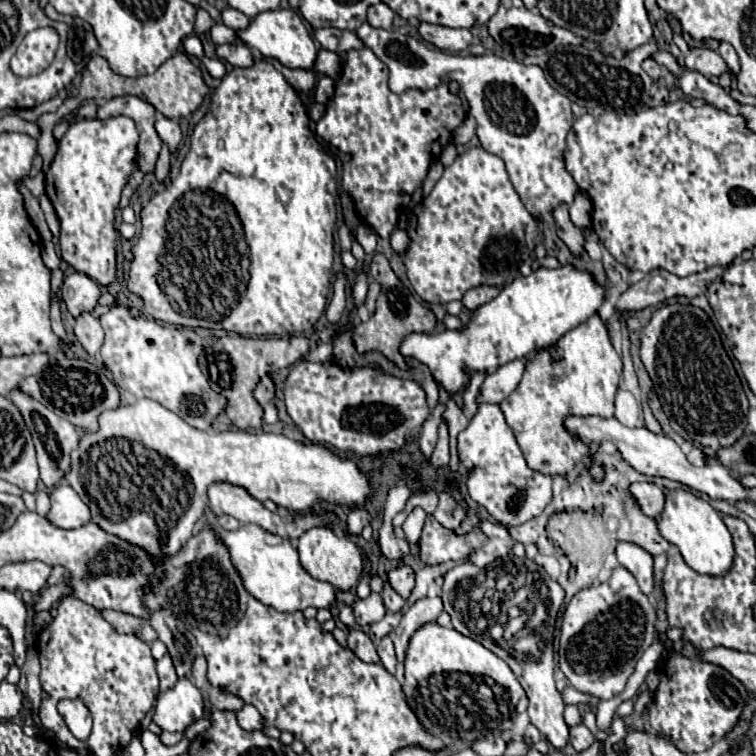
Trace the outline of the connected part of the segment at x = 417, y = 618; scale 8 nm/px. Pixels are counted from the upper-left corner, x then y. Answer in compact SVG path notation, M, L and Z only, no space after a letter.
M423 597L419 601L415 601L403 613L403 619L401 619L401 623L399 623L397 631L395 631L395 639L393 639L399 661L405 659L405 647L407 647L413 631L417 631L417 627L421 627L423 623L435 621L441 613L443 613L441 597Z

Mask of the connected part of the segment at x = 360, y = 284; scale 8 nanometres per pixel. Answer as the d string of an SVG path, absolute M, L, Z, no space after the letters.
M361 273L361 275L355 277L355 287L353 287L353 301L355 301L355 305L361 305L365 295L367 295L367 277L365 277L365 273Z

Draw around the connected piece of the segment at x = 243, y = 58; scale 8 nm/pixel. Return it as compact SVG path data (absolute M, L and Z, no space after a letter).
M229 43L229 45L219 45L217 55L225 61L229 61L233 67L251 67L253 65L253 53L245 43Z

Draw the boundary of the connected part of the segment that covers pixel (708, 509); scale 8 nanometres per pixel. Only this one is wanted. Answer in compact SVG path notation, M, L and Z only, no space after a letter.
M665 489L665 507L657 521L657 527L659 533L681 551L685 563L697 573L725 575L725 571L729 571L733 563L731 533L727 531L721 515L701 497L685 489Z

